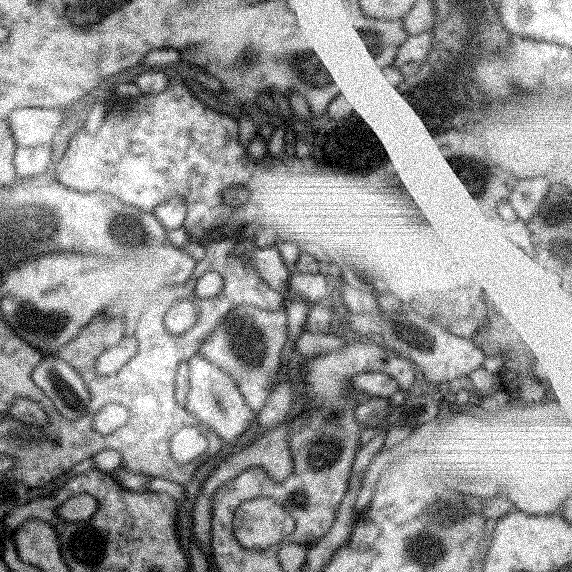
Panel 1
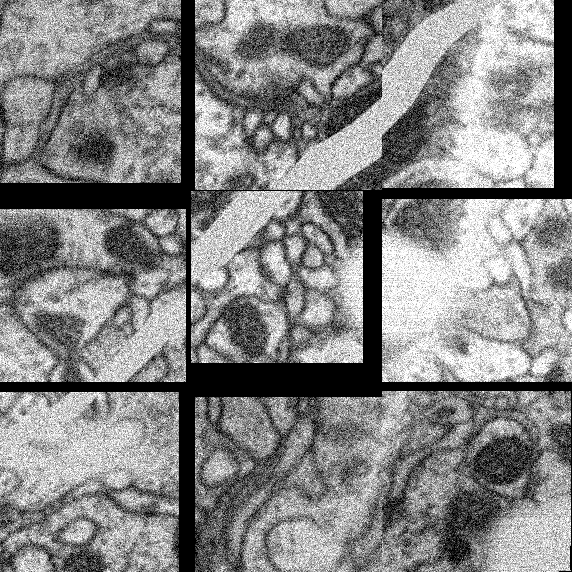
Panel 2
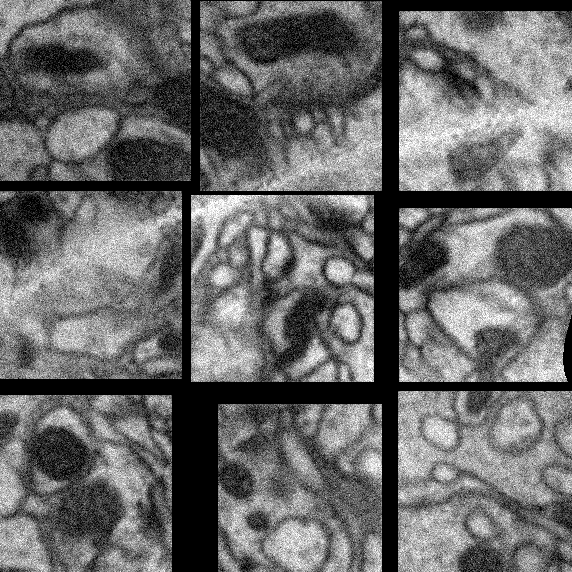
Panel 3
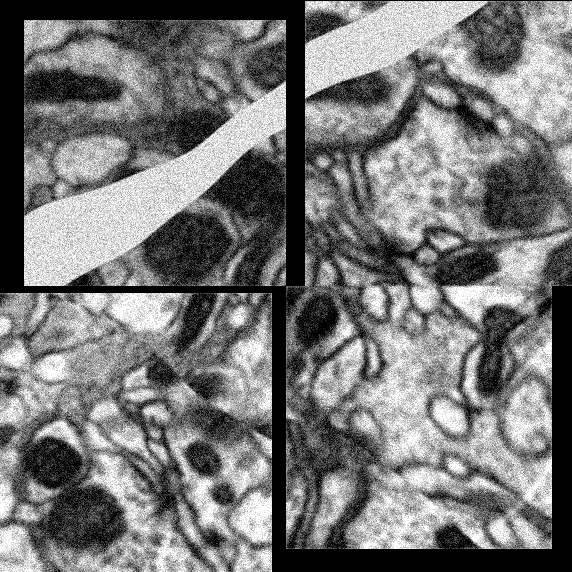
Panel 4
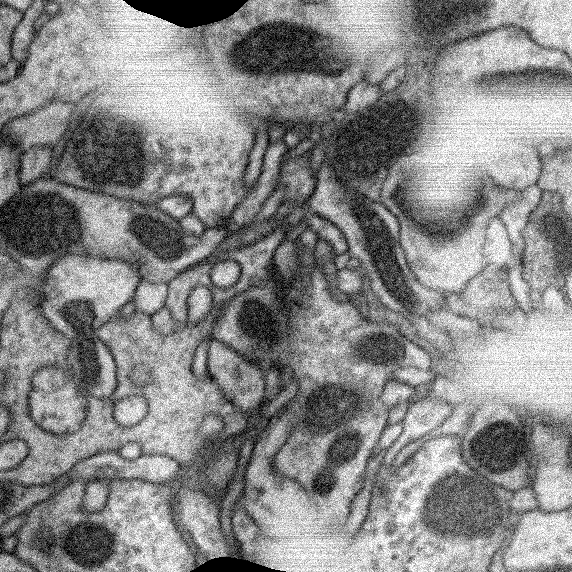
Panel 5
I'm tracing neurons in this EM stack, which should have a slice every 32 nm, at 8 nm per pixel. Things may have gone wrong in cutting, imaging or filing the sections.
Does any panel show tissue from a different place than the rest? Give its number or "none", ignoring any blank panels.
none

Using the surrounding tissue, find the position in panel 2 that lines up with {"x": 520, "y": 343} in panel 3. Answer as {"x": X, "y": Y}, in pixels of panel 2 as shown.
{"x": 37, "y": 332}

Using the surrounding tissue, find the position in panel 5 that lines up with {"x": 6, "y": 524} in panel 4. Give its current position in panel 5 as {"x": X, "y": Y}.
{"x": 541, "y": 511}

